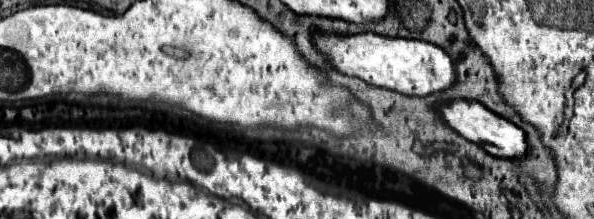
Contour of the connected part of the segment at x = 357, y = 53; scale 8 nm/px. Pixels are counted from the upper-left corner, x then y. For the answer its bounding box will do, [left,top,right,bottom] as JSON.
[314,32,458,96]

